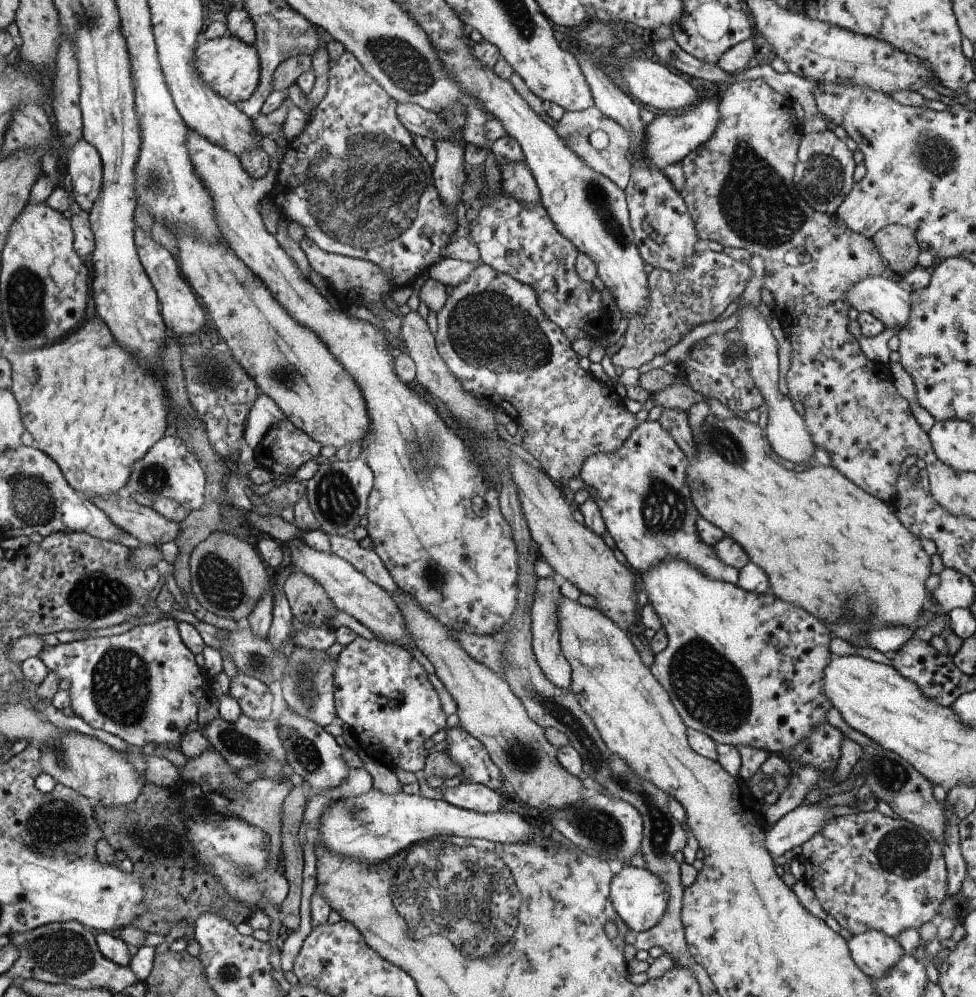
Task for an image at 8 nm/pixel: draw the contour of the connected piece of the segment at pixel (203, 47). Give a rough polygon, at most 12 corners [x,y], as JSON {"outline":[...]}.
{"outline":[[226,34],[195,52],[204,82],[235,105],[258,86],[257,50]]}

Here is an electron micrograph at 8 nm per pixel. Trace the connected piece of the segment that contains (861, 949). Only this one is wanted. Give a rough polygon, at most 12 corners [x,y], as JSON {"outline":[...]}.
{"outline":[[877,930],[847,945],[856,966],[873,980],[905,953],[897,939]]}

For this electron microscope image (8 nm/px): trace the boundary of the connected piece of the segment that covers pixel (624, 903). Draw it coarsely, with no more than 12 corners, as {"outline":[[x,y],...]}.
{"outline":[[624,866],[610,893],[634,932],[667,912],[667,888],[656,873]]}

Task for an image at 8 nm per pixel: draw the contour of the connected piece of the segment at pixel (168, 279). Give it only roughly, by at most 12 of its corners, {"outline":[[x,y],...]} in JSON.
{"outline":[[140,228],[136,251],[176,336],[198,334],[206,314],[167,249]]}

